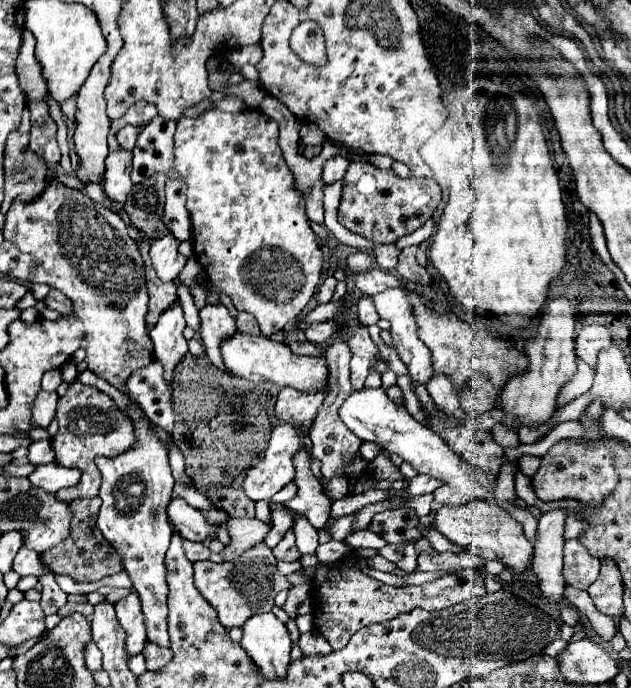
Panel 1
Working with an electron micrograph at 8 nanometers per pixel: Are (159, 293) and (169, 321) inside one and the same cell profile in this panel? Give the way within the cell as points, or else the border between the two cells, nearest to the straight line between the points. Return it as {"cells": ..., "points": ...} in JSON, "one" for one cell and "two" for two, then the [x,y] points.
{"cells":"two","points":[[149,329],[156,326],[160,315],[170,305],[173,305],[175,300],[179,300]]}

